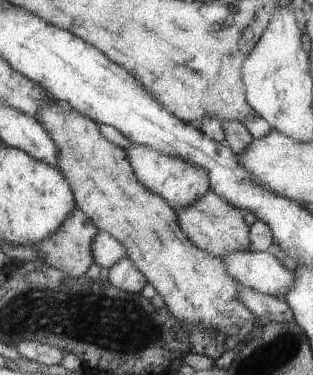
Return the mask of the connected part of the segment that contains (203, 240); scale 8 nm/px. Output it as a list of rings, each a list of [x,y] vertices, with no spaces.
[[[212,189],[194,204],[176,210],[181,229],[188,238],[202,250],[223,258],[234,251],[251,251],[250,227],[245,222],[246,213],[240,207],[226,202]]]

